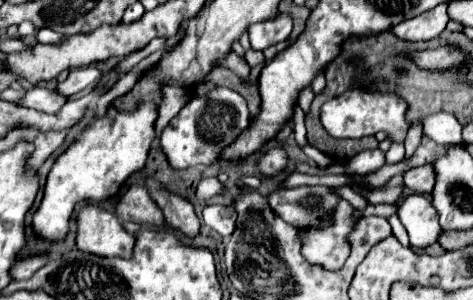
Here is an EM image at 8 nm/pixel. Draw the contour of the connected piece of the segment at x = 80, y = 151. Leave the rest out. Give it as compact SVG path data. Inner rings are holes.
M140 102L134 110L120 110L110 104L106 114L94 120L80 134L80 138L56 158L46 180L44 200L34 214L36 234L42 238L64 238L68 232L72 210L78 202L100 202L116 194L122 182L144 166L150 144L156 138L156 118L158 106L152 102ZM130 132L132 138L128 138Z

